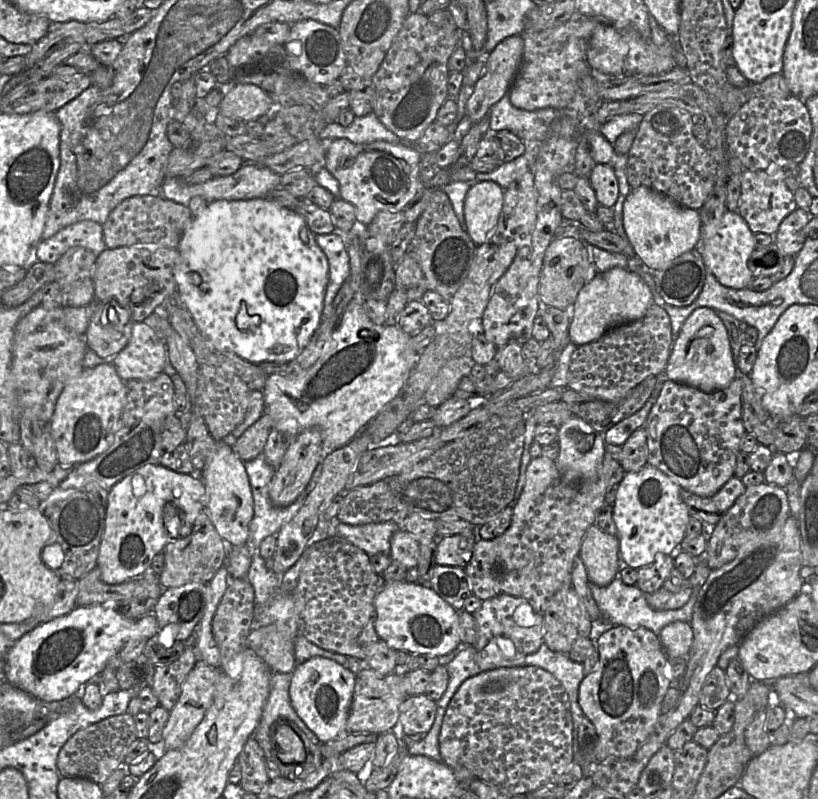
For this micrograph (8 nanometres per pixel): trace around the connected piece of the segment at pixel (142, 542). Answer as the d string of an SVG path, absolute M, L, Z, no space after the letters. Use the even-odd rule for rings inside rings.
M158 463L158 464L148 464L148 465L145 465L145 466L144 466L144 467L141 467L141 468L139 468L139 469L138 469L138 470L137 470L137 471L135 471L135 472L133 472L133 473L132 473L132 474L130 474L130 475L129 475L129 476L126 476L126 477L125 477L125 478L124 478L124 479L122 479L122 480L121 480L121 481L120 481L120 482L118 482L118 483L117 483L117 484L115 484L115 485L114 485L114 486L113 486L113 487L112 487L112 488L111 488L111 489L110 489L110 490L109 490L109 494L108 494L108 503L107 503L107 505L106 505L106 517L105 517L105 530L104 530L104 534L103 534L103 537L102 537L102 541L101 541L101 544L100 544L100 550L99 550L99 554L98 554L98 558L97 558L97 566L98 566L98 567L99 567L99 569L100 569L100 570L101 570L101 575L102 575L102 579L103 579L103 581L104 581L104 582L105 582L105 583L107 583L107 584L120 584L120 583L123 583L123 582L125 582L125 581L127 581L127 580L130 580L130 579L132 579L132 578L134 578L134 577L136 577L136 576L139 576L139 575L141 575L141 574L142 574L142 573L143 573L143 572L144 572L144 571L145 571L145 570L146 570L146 569L147 569L147 568L149 568L149 567L150 567L150 566L151 566L151 563L152 563L152 560L153 560L153 558L154 558L154 556L155 556L155 555L156 555L156 554L158 554L158 553L160 553L160 552L163 552L163 550L164 550L164 548L165 548L165 546L166 546L166 545L167 545L167 544L169 544L169 543L171 543L171 542L173 542L173 541L175 541L175 540L176 540L176 539L178 539L178 538L179 538L179 537L181 537L181 538L183 538L183 537L186 537L186 536L188 536L188 535L189 535L189 534L190 534L190 533L191 533L191 531L192 531L192 527L193 527L193 524L194 524L194 522L195 522L195 520L196 520L196 518L197 518L197 516L198 516L198 514L199 514L199 513L200 513L200 512L201 512L201 511L202 511L202 510L203 510L203 509L204 509L204 497L205 497L205 494L206 494L206 488L205 488L205 485L204 485L204 482L203 482L203 480L202 480L202 479L201 479L201 476L192 476L192 475L189 475L189 474L181 474L181 473L178 473L178 472L175 472L175 471L173 471L173 470L170 470L170 469L168 469L168 468L166 468L166 467L164 467L164 466L162 466L162 465L161 465L161 464L159 464L159 463ZM177 512L178 512L178 516L179 516L179 518L180 518L180 530L179 530L179 534L178 534L178 537L176 537L176 538L173 538L173 537L171 537L171 536L169 536L169 534L168 534L168 533L167 533L167 522L168 522L168 520L170 520L170 517L171 517L171 516L173 516L173 515L175 515L175 514L176 514L176 513L177 513Z

